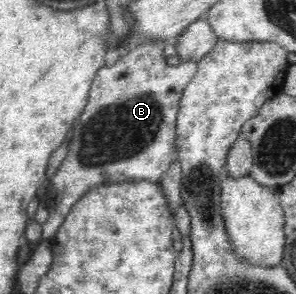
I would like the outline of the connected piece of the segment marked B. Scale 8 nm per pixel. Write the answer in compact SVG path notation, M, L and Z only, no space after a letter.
M161 38L140 43L133 47L126 55L117 60L114 65L101 67L95 75L90 88L89 100L86 107L78 116L78 122L72 131L68 143L68 155L59 165L50 181L50 189L44 196L44 202L49 215L41 227L39 237L52 240L69 215L70 208L77 201L93 189L101 185L128 183L128 180L148 180L158 183L162 176L177 160L176 150L176 121L181 104L183 89L193 79L196 73L194 60L180 60L178 65L170 66L166 63L164 46Z

